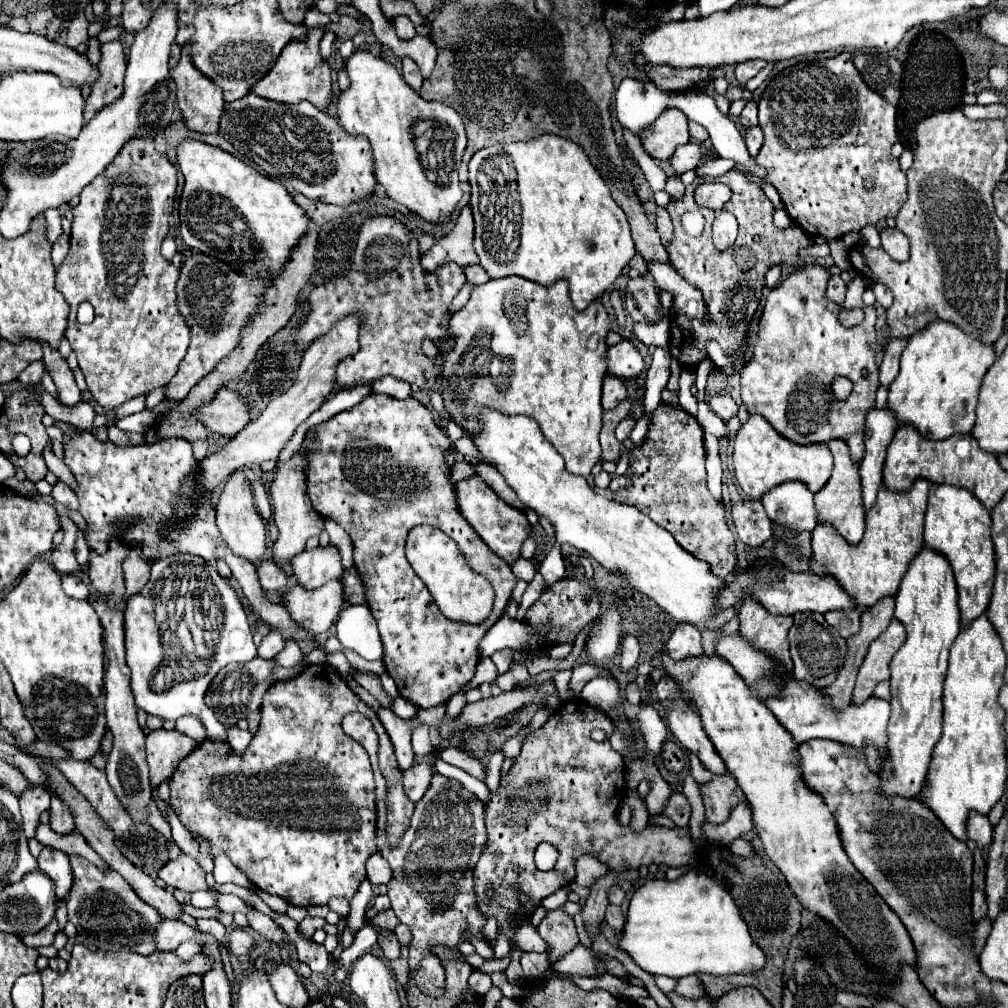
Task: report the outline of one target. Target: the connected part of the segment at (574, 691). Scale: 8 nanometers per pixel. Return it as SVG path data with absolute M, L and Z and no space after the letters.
M578 664L574 670L572 670L572 680L570 680L570 694L572 696L580 696L584 684L588 680L592 680L594 676L598 674L598 670L594 666L588 666L588 664Z

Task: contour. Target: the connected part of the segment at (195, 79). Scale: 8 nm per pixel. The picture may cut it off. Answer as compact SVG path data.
M182 48L182 56L176 64L176 68L170 70L174 82L176 82L176 94L178 94L178 108L186 120L186 126L196 132L218 132L218 122L224 110L224 100L222 100L222 88L214 82L208 80L198 68L194 68L192 58L190 58L190 48Z

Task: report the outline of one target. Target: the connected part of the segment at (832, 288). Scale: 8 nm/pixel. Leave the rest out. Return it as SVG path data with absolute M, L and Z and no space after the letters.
M830 276L828 280L828 288L826 288L826 296L828 300L836 302L836 304L842 304L844 300L844 292L846 292L846 284L840 276Z

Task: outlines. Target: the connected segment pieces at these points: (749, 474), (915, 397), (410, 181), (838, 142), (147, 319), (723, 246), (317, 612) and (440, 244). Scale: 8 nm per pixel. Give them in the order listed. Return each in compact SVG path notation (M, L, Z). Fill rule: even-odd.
M750 414L734 438L732 452L734 472L740 488L750 498L762 498L762 494L786 480L802 480L812 492L818 492L832 472L832 452L826 444L792 444L784 440L760 414Z
M932 320L908 340L900 358L900 372L890 384L888 408L896 412L900 424L910 422L932 440L944 440L956 432L970 434L976 424L982 378L994 360L994 344L982 344L946 320Z
M356 50L346 60L346 72L350 78L350 86L340 90L336 108L338 120L350 134L364 134L370 140L374 154L374 176L378 184L386 190L390 198L404 204L410 212L422 216L428 222L438 222L440 214L450 216L456 204L462 198L462 190L458 184L434 184L426 178L424 168L420 166L420 156L414 150L410 126L416 120L434 118L438 122L450 124L456 134L464 134L464 124L454 108L440 102L426 102L414 92L396 70L394 64L374 56L368 50Z
M842 52L842 54L838 54L834 58L826 58L826 60L798 62L794 66L782 70L780 74L776 74L768 82L764 94L762 94L760 102L758 102L758 120L760 120L760 128L764 130L764 144L762 144L762 148L760 148L758 156L756 156L756 164L764 166L766 176L768 176L768 182L778 190L778 194L780 194L780 198L784 202L786 212L810 236L824 236L826 240L838 240L846 232L862 230L868 224L876 224L880 220L884 220L886 216L896 216L898 210L902 208L902 204L906 200L906 174L902 172L902 168L898 164L898 158L894 158L890 154L892 144L898 140L898 136L896 136L896 108L892 104L888 104L888 100L884 100L880 94L872 92L864 84L864 80L860 78L858 70L852 64L852 54ZM868 178L874 182L872 188L866 188L864 186L864 180L868 180Z
M132 140L128 142L120 154L116 156L116 160L102 172L102 176L98 176L92 184L88 184L88 188L84 188L84 192L80 194L80 204L72 210L74 212L74 222L72 222L72 234L70 234L70 252L66 256L66 260L56 268L56 288L58 292L66 298L66 302L70 304L70 316L68 316L68 332L66 332L66 338L72 346L72 350L76 352L78 356L78 366L80 370L84 372L86 376L86 384L88 384L88 390L92 392L94 400L106 408L118 408L120 404L124 404L126 400L134 398L134 396L140 396L140 394L148 394L152 392L154 388L158 386L164 386L172 380L172 376L176 374L178 370L178 364L180 360L184 358L186 350L188 350L188 344L190 344L190 328L188 324L184 322L182 314L178 312L176 308L176 280L178 280L178 268L174 268L172 262L164 260L160 256L160 246L162 246L162 240L166 238L168 234L168 218L172 214L172 208L174 208L174 194L176 194L176 166L164 156L164 154L158 154L154 150L154 142L152 140ZM80 302L90 302L94 306L94 312L96 312L96 318L92 324L80 324L76 320L76 308Z
M718 210L712 230L714 230L714 234L712 234L714 246L716 246L718 250L728 250L728 248L734 244L734 240L736 240L738 222L736 222L736 218L734 218L732 214Z
M330 580L322 588L306 590L300 584L286 592L286 608L292 618L310 634L324 634L338 620L344 606L344 590L340 580Z
M464 206L456 218L452 232L442 236L426 254L422 254L422 268L426 272L434 272L444 262L458 262L460 266L478 264L478 256L474 252L474 220L470 206Z

